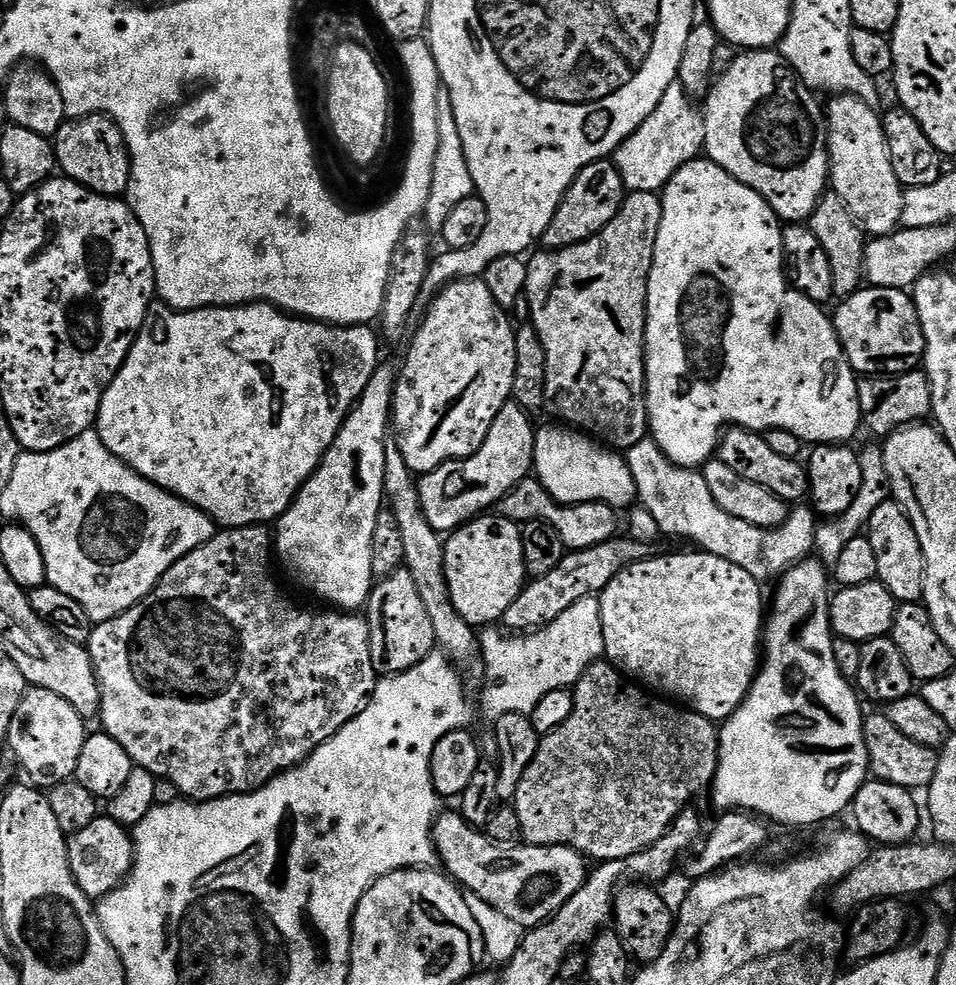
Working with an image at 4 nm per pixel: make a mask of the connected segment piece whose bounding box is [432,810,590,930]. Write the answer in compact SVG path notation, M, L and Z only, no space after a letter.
M456 810L441 811L440 815L436 817L436 825L432 827L432 841L436 847L439 863L441 865L444 863L443 871L455 880L465 893L471 894L473 897L476 895L475 899L479 902L490 902L490 906L494 906L494 910L498 910L498 914L506 914L506 918L510 918L510 922L518 922L525 930L545 924L554 913L562 910L562 906L566 906L566 902L570 902L570 898L574 898L574 894L578 894L578 890L588 879L590 871L585 857L577 852L575 847L559 844L547 848L523 842L515 846L495 844L481 829L471 828Z

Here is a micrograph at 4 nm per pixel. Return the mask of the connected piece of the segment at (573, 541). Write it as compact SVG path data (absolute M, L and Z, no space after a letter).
M526 478L518 487L511 488L501 498L498 512L507 520L517 522L545 520L547 524L554 526L554 530L558 530L558 534L562 534L562 542L565 549L568 550L598 546L617 535L616 516L618 516L618 512L611 503L595 500L585 504L558 504L535 478Z

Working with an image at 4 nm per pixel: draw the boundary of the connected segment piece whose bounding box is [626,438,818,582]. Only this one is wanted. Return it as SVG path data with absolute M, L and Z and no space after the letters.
M645 438L634 447L627 449L626 459L630 466L630 474L634 474L634 486L636 487L636 499L658 522L661 533L667 536L681 536L684 540L689 540L689 545L695 546L699 551L709 552L718 558L726 558L726 562L734 562L734 566L742 566L746 574L750 574L755 580L767 582L773 577L779 578L784 573L789 572L796 564L802 560L809 559L815 549L815 532L818 525L818 516L811 507L796 506L788 513L788 519L779 528L771 530L759 528L750 522L742 522L742 518L734 518L714 502L714 494L710 494L710 486L706 486L706 478L703 471L695 468L683 468L670 458L659 448L655 440Z

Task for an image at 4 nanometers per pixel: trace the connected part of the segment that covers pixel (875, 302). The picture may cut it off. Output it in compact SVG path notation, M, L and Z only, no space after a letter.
M864 286L852 296L843 297L837 304L840 305L834 311L836 333L853 372L877 378L900 376L903 372L917 371L923 365L926 338L922 334L922 322L918 322L918 310L905 289Z

